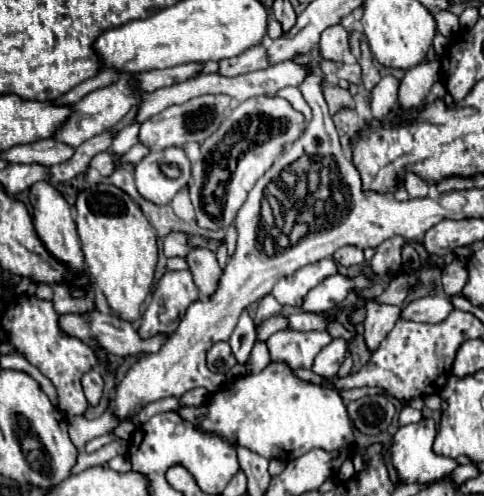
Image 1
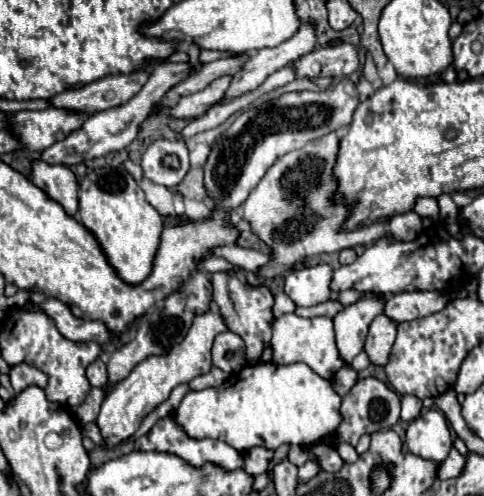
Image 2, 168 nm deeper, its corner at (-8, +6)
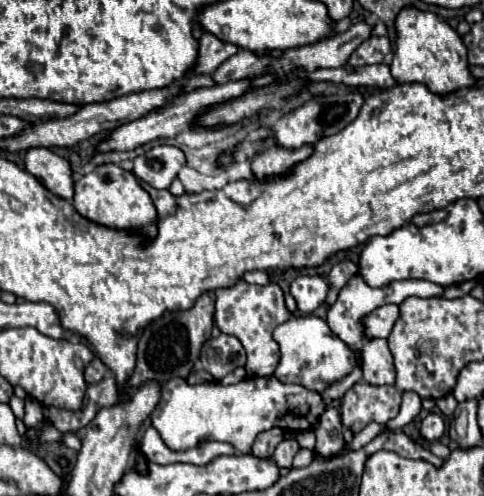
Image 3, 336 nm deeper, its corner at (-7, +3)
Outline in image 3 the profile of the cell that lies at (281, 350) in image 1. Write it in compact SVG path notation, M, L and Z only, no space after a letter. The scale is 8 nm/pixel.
M291 316L275 328L273 336L281 346L281 360L275 370L275 378L285 384L299 384L313 392L323 392L357 366L357 352L339 340L339 336L335 336L319 316Z

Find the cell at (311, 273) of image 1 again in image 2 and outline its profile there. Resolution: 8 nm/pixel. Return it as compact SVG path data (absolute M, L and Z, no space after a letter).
M318 263L314 267L292 269L292 273L286 275L284 291L296 305L310 307L324 303L332 297L328 287L330 281L332 281L332 267L328 263Z

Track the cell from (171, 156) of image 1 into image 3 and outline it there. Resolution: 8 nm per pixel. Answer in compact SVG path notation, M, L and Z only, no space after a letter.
M157 146L133 160L133 174L153 188L169 188L179 168L185 166L185 154L175 146Z

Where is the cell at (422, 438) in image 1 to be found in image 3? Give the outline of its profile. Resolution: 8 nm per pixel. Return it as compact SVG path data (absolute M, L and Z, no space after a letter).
M429 412L427 418L421 422L421 436L431 440L431 442L437 442L445 432L445 422L439 414L435 412Z

